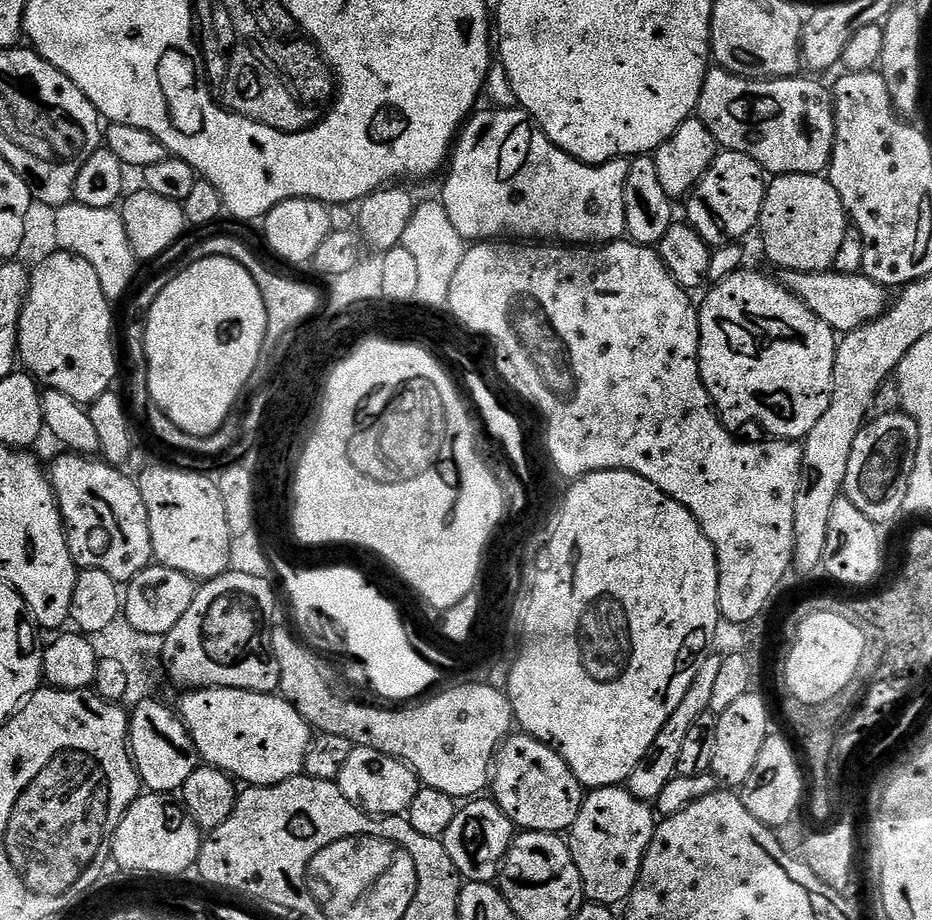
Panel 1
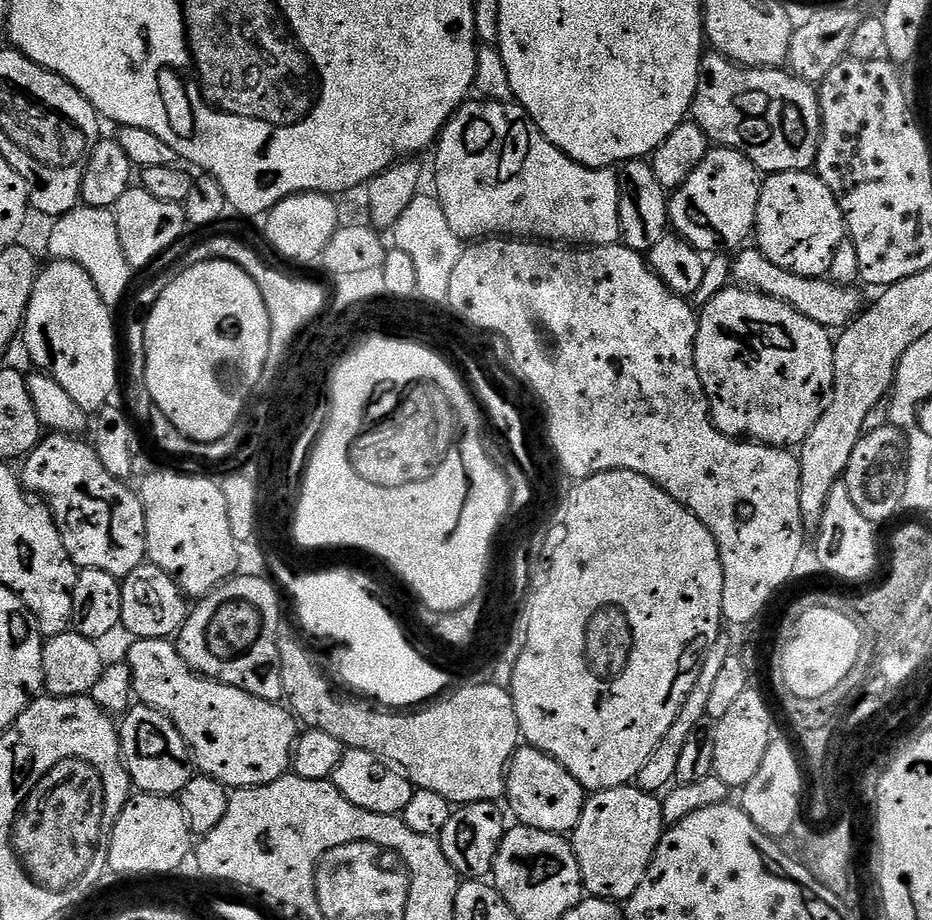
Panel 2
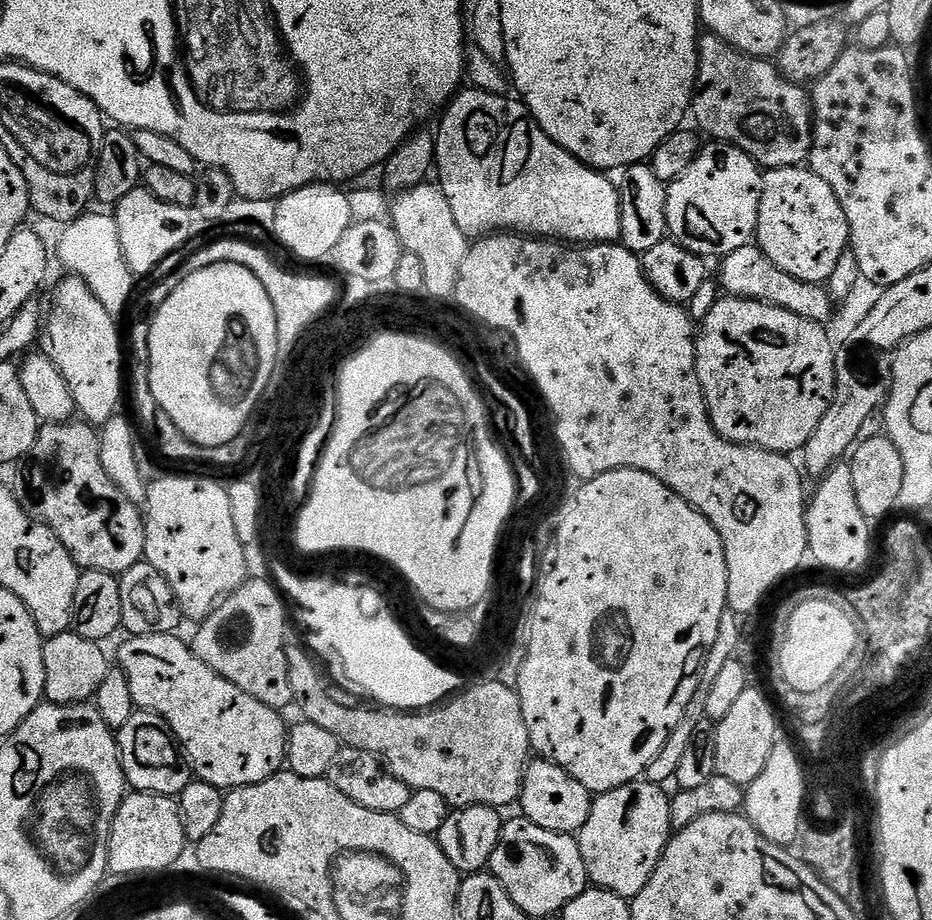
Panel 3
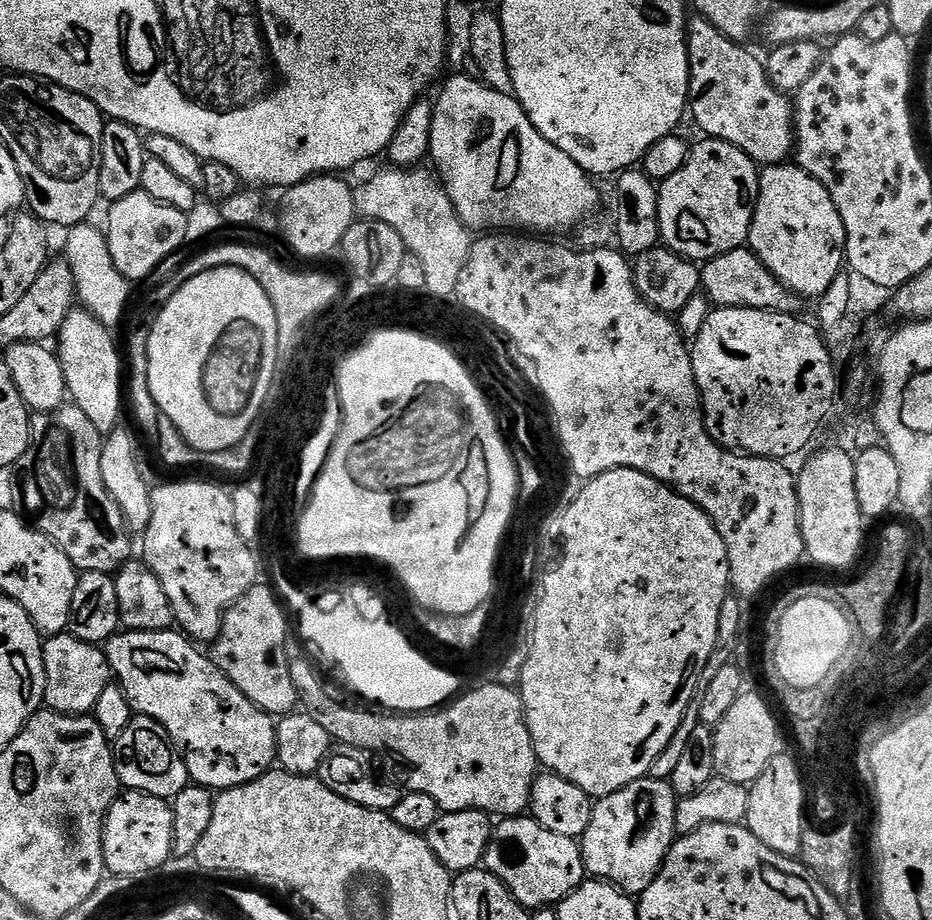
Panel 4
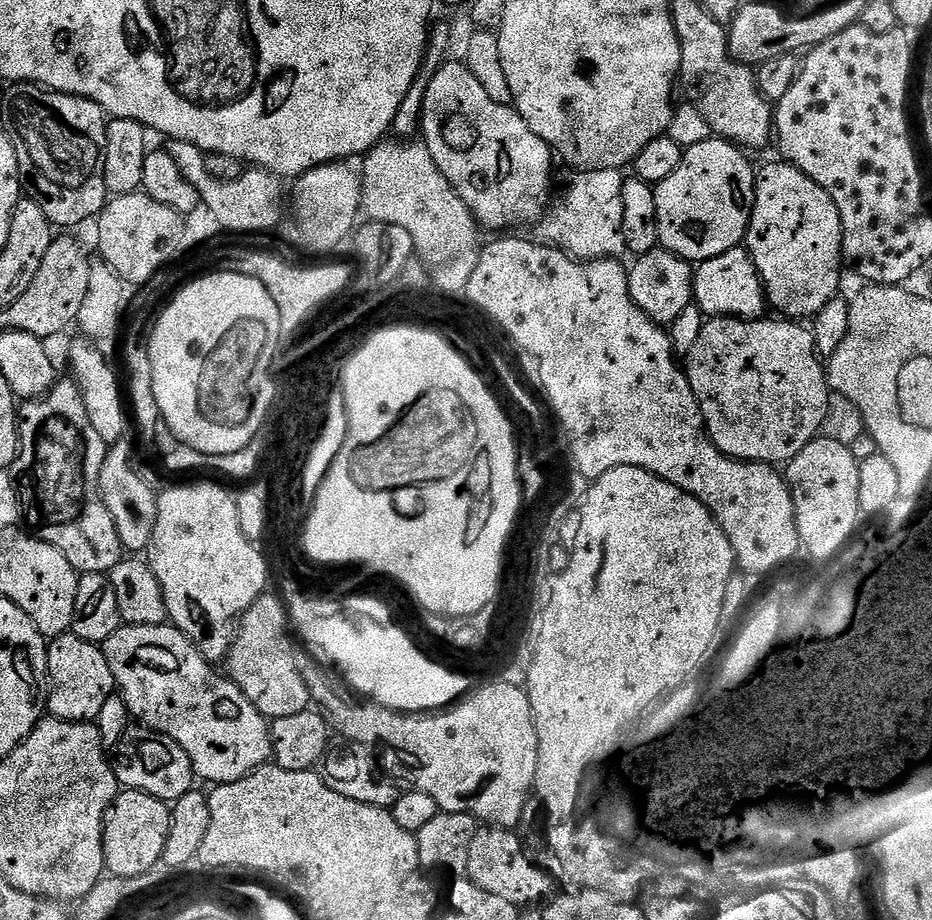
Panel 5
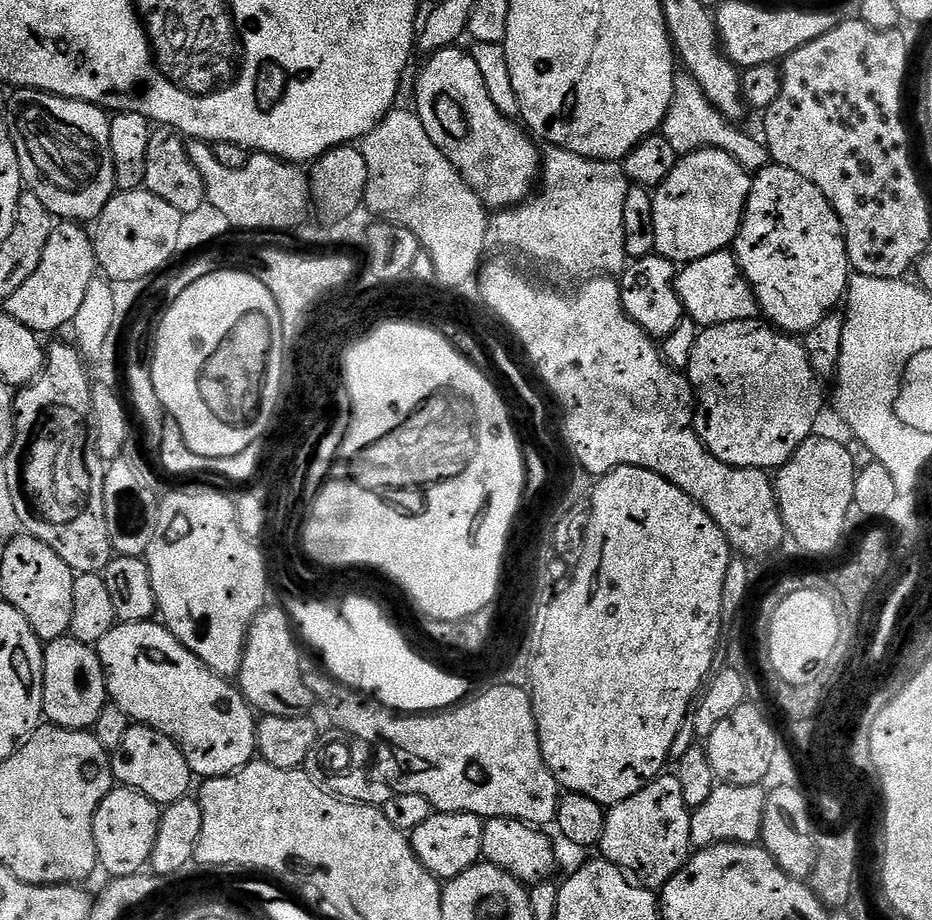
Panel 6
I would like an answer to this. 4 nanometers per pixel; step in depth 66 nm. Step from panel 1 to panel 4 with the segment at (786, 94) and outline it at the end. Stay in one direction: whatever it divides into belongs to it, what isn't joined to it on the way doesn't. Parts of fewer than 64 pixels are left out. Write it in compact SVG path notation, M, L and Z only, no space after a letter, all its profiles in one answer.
M696 14L688 21L688 53L690 54L690 116L696 119L705 137L725 140L738 146L750 159L760 166L780 166L794 152L794 104L785 93L770 82L764 69L764 60L747 52L743 43L731 40L709 22L705 16Z

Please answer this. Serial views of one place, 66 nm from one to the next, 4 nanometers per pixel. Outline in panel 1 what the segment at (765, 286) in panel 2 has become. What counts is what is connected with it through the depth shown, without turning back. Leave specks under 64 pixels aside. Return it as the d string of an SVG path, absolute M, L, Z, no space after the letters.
M787 270L779 273L778 279L785 290L798 296L801 302L822 318L826 326L830 326L837 334L853 332L858 326L866 326L874 318L883 314L889 303L889 289L883 284L875 282L863 274L851 276L835 270L826 272L790 272Z

